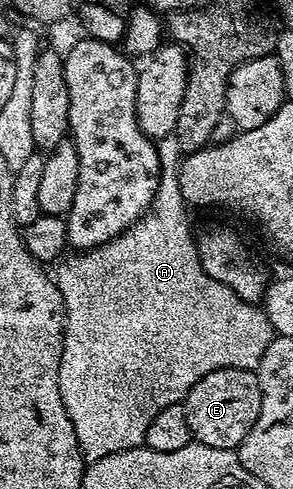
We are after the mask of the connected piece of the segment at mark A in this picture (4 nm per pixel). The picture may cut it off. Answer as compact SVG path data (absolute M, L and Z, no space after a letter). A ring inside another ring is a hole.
M177 138L158 141L159 189L153 207L117 238L80 251L72 260L60 259L53 268L67 319L59 367L61 402L65 402L87 462L140 447L147 439L149 422L165 406L182 404L205 374L222 368L258 369L261 354L277 335L259 304L245 302L229 286L205 274L197 236L194 231L191 233L191 220L187 217L189 205L181 194L179 165L185 153L175 152L176 141Z

